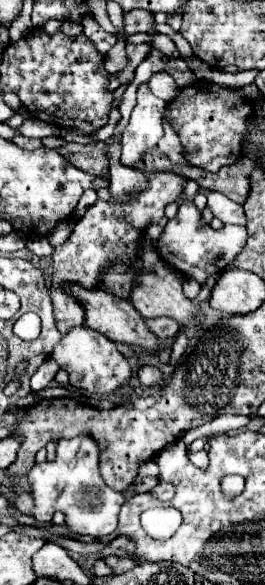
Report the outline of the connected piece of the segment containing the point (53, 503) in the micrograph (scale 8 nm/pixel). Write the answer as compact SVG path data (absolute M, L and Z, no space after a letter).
M88 435L58 441L56 459L50 463L36 463L28 475L30 493L34 497L36 521L50 521L56 511L64 511L66 525L72 533L106 537L118 527L118 511L124 503L122 493L112 491L100 477L98 471L98 443Z

